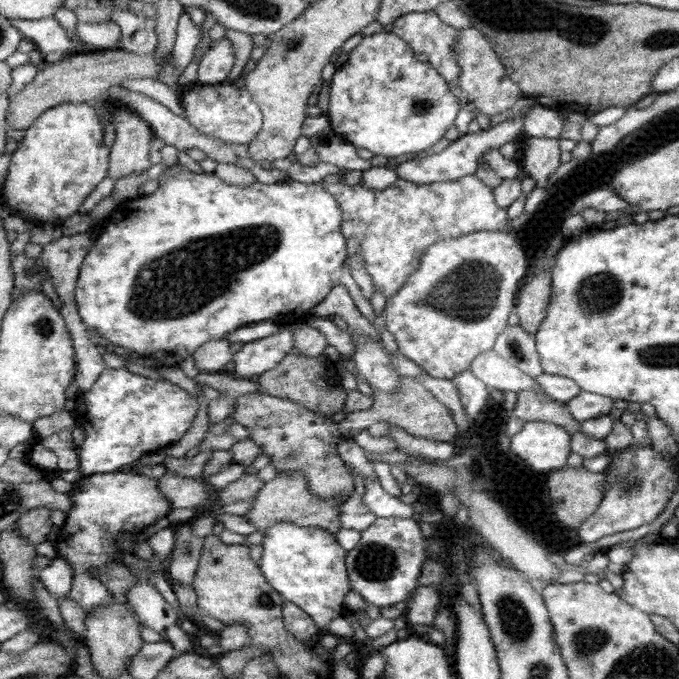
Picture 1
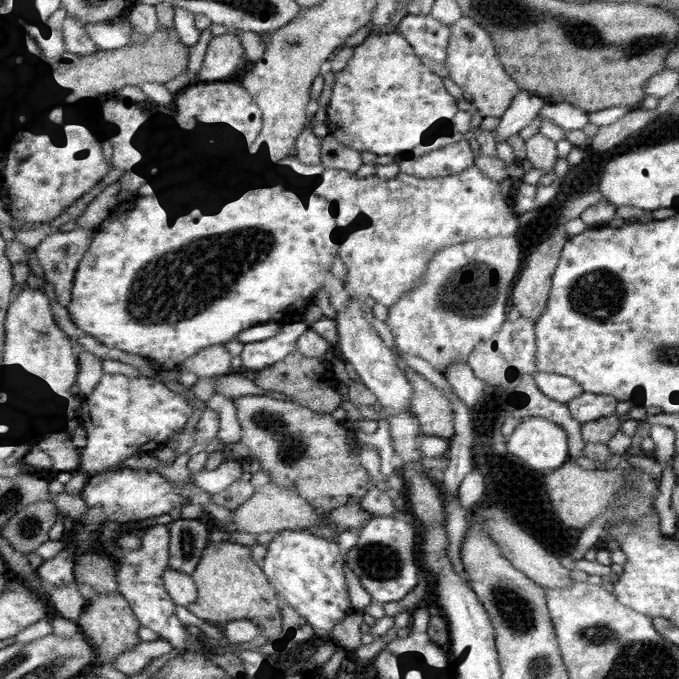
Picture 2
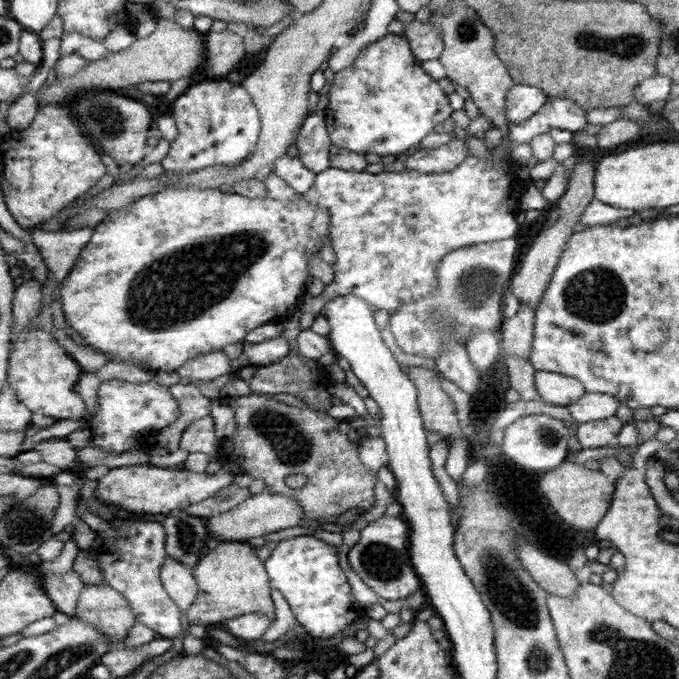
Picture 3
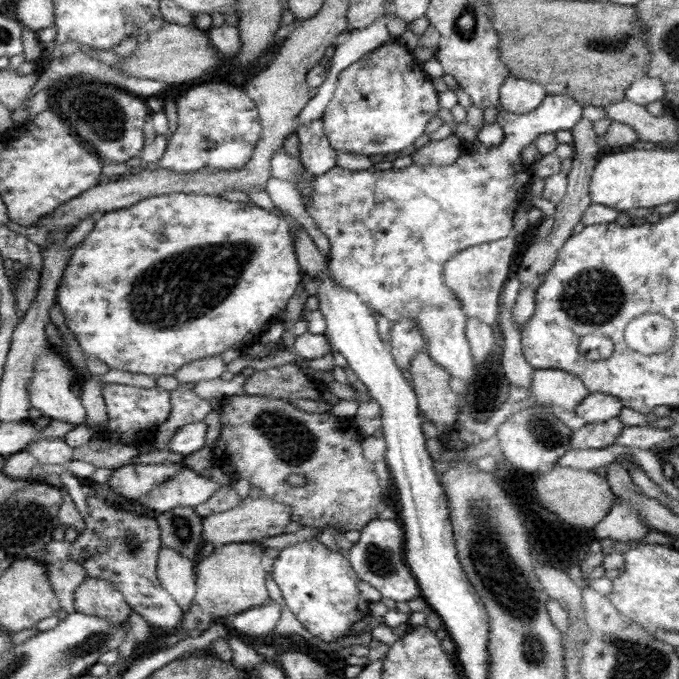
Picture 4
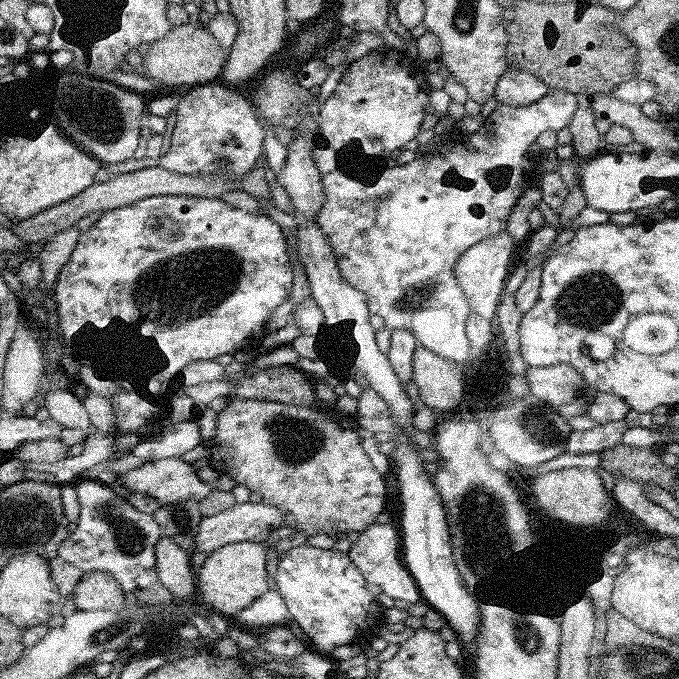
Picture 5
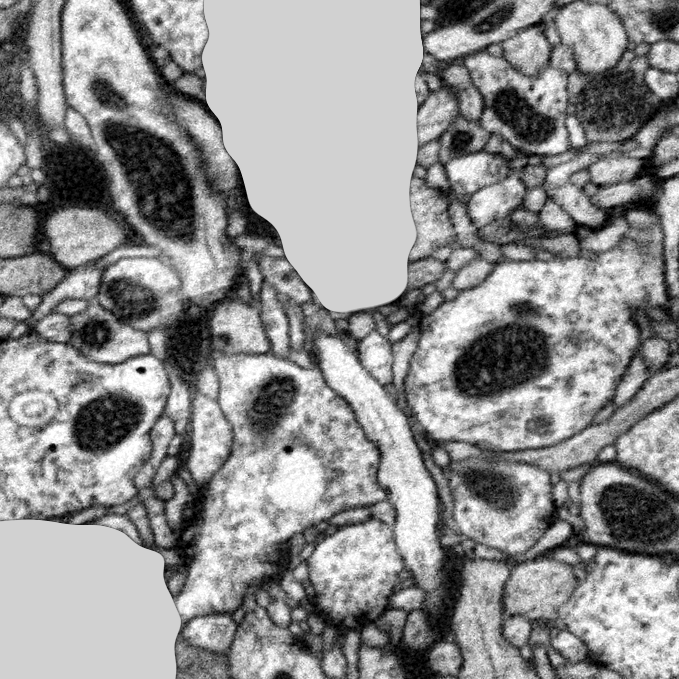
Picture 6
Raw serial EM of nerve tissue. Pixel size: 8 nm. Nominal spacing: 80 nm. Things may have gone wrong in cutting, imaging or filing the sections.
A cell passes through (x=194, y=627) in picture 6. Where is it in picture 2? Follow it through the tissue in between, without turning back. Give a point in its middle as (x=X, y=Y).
(x=526, y=105)

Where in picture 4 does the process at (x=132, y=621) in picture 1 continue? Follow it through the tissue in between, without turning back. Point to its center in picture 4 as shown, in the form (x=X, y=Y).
(x=99, y=597)

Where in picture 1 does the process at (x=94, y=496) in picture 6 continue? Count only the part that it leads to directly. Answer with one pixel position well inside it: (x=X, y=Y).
(x=632, y=315)

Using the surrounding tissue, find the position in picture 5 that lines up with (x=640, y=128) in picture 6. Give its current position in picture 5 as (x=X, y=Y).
(x=3, y=487)

